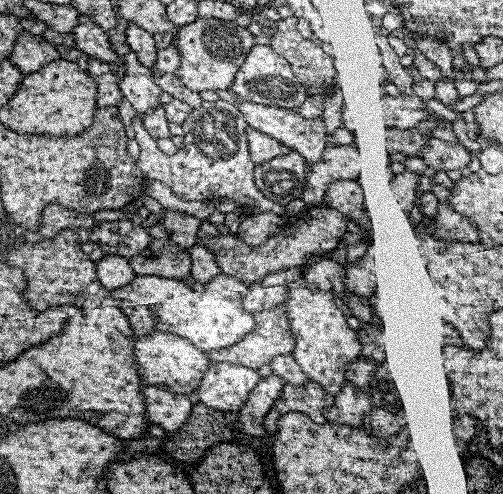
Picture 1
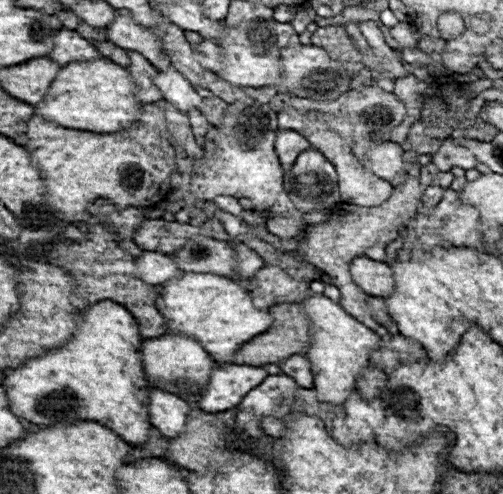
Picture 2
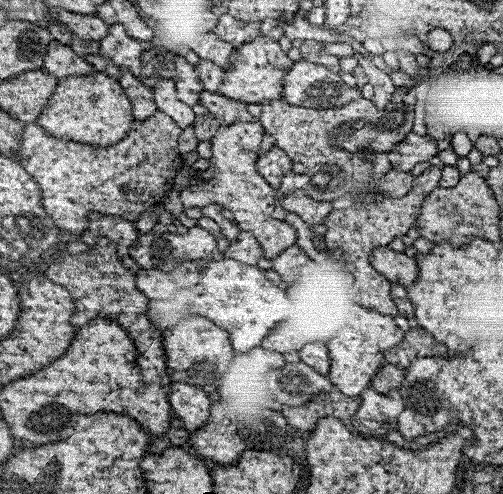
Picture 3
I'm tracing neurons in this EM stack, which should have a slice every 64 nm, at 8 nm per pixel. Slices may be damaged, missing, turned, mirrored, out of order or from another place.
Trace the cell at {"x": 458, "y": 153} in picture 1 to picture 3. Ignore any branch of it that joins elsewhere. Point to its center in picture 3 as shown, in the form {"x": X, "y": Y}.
{"x": 488, "y": 146}

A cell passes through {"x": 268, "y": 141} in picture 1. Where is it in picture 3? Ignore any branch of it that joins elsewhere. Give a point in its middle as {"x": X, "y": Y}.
{"x": 275, "y": 164}

